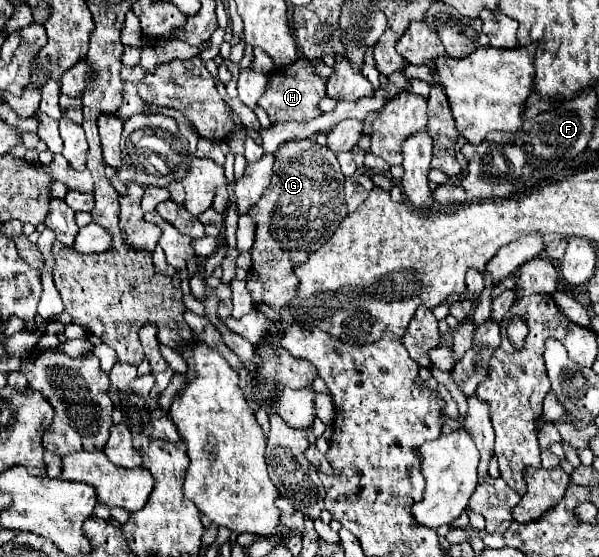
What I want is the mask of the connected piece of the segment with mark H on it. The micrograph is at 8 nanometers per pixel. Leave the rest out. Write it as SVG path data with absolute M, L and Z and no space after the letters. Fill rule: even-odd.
M299 57L295 63L281 67L273 75L271 87L259 97L257 105L267 111L271 121L301 121L301 123L305 123L317 115L321 115L317 103L321 97L325 97L325 85L327 85L327 81L315 73L315 65L307 57Z

